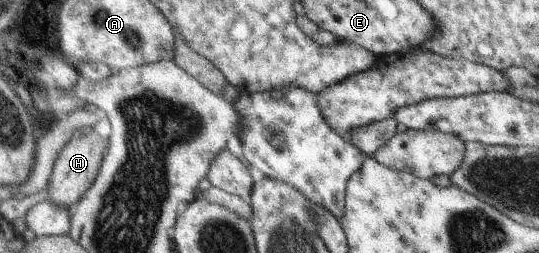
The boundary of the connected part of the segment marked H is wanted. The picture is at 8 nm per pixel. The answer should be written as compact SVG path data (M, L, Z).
M93 125L84 126L80 131L79 135L74 135L60 150L49 176L49 201L69 207L70 210L79 199L82 199L82 196L98 177L99 168L103 164L103 158L105 158L108 147L103 140L103 136Z

